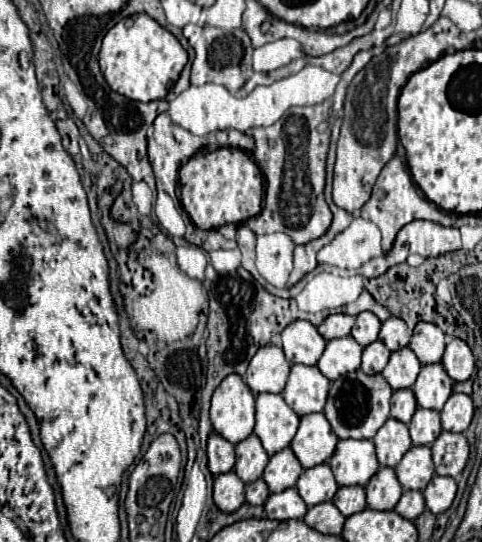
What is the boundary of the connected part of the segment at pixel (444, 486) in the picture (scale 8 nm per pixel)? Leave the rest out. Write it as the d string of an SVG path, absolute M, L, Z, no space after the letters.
M435 475L423 491L425 505L433 515L439 515L451 507L455 493L457 493L457 483L451 477Z

